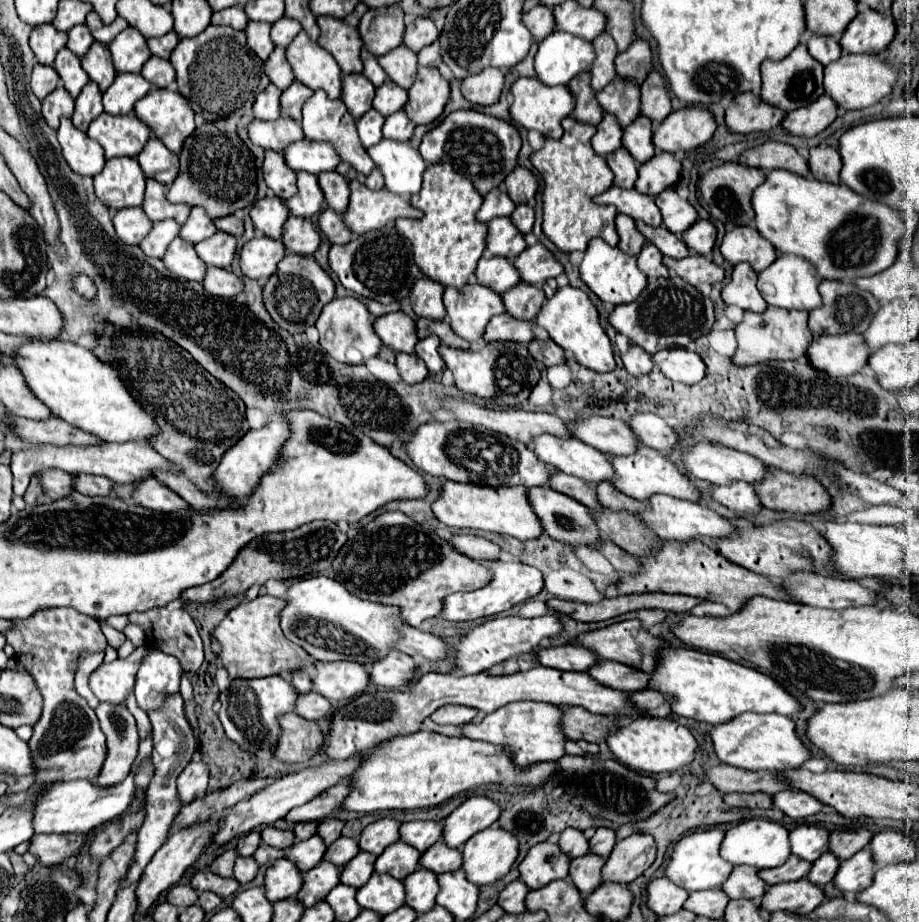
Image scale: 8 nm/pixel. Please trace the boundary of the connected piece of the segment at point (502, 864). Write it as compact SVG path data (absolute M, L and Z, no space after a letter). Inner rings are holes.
M490 826L472 836L462 846L462 870L476 884L492 884L508 874L518 856L518 840L498 826Z

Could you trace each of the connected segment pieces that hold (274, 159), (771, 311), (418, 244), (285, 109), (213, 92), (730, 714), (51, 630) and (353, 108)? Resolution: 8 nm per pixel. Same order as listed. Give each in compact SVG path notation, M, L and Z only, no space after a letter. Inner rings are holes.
M266 152L266 158L262 162L262 176L268 188L282 200L296 194L296 172L290 172L286 168L286 162L282 160L282 152Z
M768 306L766 312L744 312L744 318L734 328L738 348L732 356L732 362L736 366L750 366L770 360L796 360L806 354L806 348L810 346L812 332L808 330L808 312L798 310L782 310Z
M434 164L428 166L422 174L422 190L420 194L411 197L411 204L422 210L424 216L420 220L398 218L396 230L412 242L414 248L414 262L424 276L430 280L462 288L470 282L476 264L484 252L486 242L486 224L476 220L476 212L482 206L482 198L474 192L474 186L464 176L458 176L454 168L448 164Z
M292 82L280 96L280 110L282 116L290 116L292 120L300 122L300 112L302 112L302 104L304 100L308 100L308 96L312 96L314 92L310 88L306 88L304 84Z
M248 22L244 32L226 26L208 26L194 38L182 38L172 50L170 62L176 70L178 92L190 102L190 108L194 112L202 112L204 116L244 116L252 110L258 92L262 92L270 84L270 80L264 78L262 60L266 60L272 50L274 44L270 40L270 24ZM246 42L254 52L246 48Z
M692 648L662 650L660 664L650 678L650 688L670 694L674 714L708 722L712 726L730 722L744 712L778 712L792 716L802 710L800 700L786 692L774 678L718 654L708 654Z
M50 608L50 610L36 612L34 616L30 616L26 620L14 620L14 628L6 634L6 642L14 648L14 658L36 680L36 684L44 696L42 718L38 720L38 724L34 724L34 734L28 740L30 756L36 766L34 778L40 782L54 782L54 780L66 782L66 780L80 780L80 778L96 780L96 776L104 764L104 758L106 758L106 738L100 730L94 710L76 692L74 674L78 668L78 660L84 652L102 652L108 646L98 620L94 620L90 616L82 616L80 612L74 612L72 608Z
M348 74L342 78L342 102L346 104L348 112L358 120L364 116L366 110L372 108L374 86L362 74Z

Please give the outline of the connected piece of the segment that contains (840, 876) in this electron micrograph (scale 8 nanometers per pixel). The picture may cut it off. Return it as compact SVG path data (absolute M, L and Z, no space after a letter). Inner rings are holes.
M864 848L856 852L852 858L840 862L838 872L834 876L834 888L840 892L858 894L868 888L874 876L874 860L870 860L870 850Z

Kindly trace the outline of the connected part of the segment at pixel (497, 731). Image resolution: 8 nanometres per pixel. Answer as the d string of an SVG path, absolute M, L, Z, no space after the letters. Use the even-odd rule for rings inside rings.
M514 702L488 714L480 724L468 724L464 728L464 736L492 744L504 744L512 748L512 756L518 766L530 766L534 762L554 762L566 754L566 736L560 726L562 710L558 706L548 702Z

